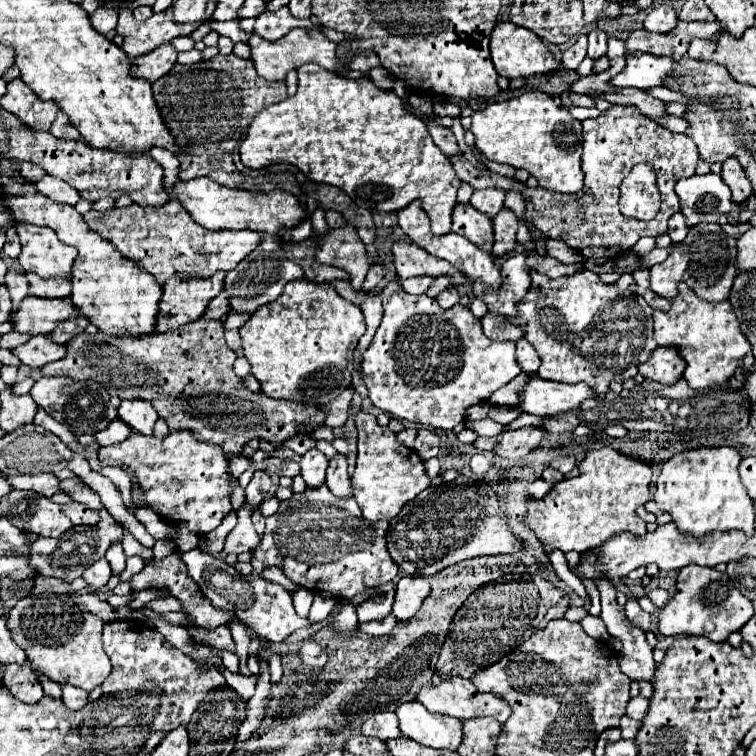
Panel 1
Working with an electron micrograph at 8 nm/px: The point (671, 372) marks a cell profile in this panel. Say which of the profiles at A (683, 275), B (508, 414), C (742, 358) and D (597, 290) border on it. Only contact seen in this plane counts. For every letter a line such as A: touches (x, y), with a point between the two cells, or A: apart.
A: apart
B: apart
C: touches (678, 353)
D: touches (647, 359)

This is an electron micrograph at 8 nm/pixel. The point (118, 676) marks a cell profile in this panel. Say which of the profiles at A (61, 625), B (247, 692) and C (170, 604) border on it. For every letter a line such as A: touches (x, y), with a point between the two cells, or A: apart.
A: touches (106, 654)
B: touches (222, 676)
C: apart

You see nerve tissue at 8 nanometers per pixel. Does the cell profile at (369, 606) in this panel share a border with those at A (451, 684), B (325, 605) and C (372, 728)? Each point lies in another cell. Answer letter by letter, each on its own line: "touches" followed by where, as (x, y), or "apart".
A: apart
B: apart
C: apart

